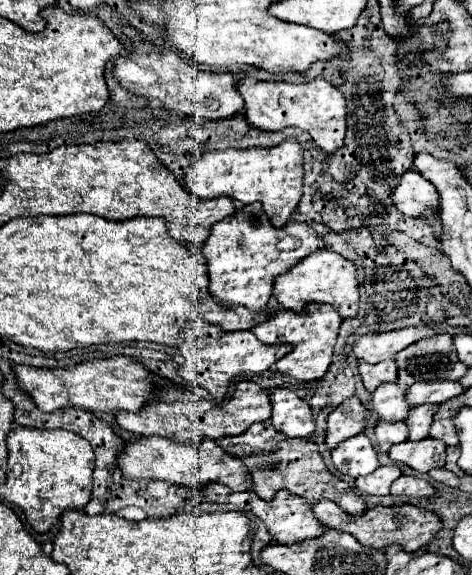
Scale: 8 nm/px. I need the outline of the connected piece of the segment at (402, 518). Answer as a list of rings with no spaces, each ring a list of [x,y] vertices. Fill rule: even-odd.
[[[321,500],[317,504],[313,504],[313,514],[315,518],[327,526],[327,528],[335,528],[347,534],[353,534],[361,544],[371,546],[371,548],[387,548],[391,544],[399,544],[403,550],[411,550],[417,552],[419,548],[423,548],[429,540],[433,540],[435,532],[441,528],[441,522],[435,514],[431,512],[423,512],[421,508],[415,508],[411,504],[397,504],[397,506],[373,506],[369,508],[365,514],[361,516],[351,516],[347,512],[343,512],[335,502],[329,500]]]

